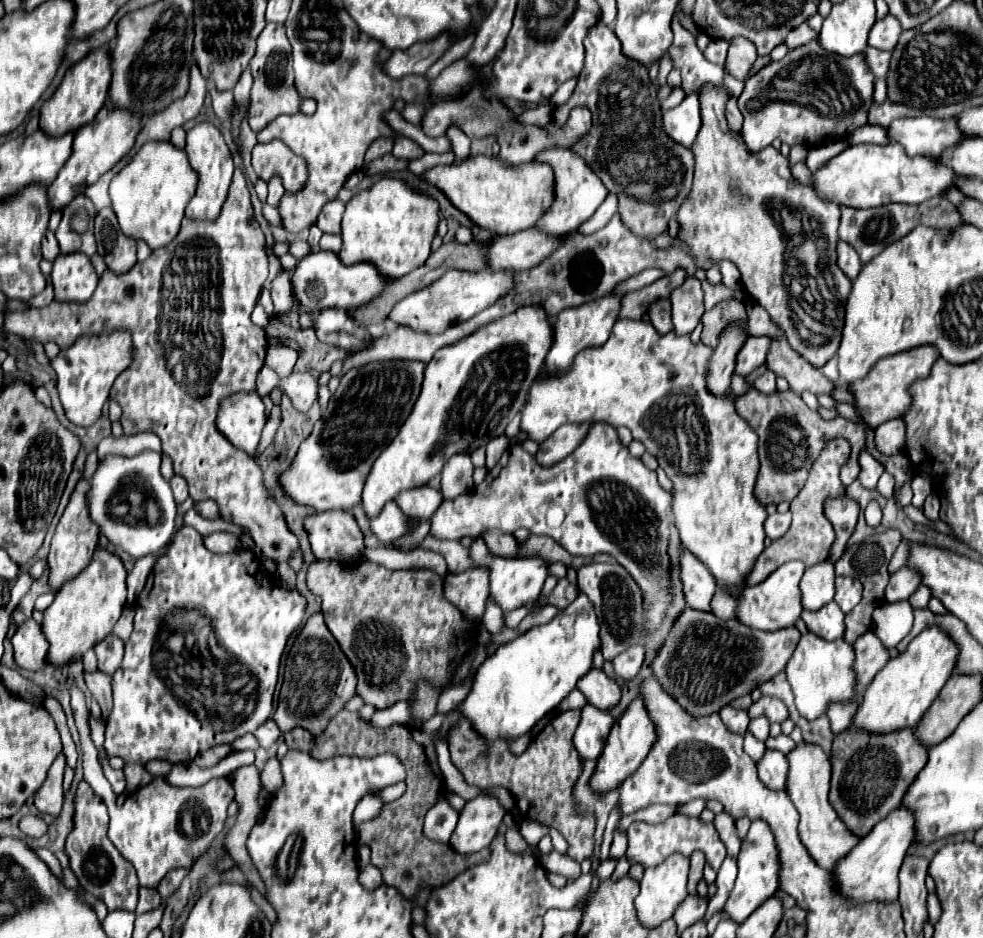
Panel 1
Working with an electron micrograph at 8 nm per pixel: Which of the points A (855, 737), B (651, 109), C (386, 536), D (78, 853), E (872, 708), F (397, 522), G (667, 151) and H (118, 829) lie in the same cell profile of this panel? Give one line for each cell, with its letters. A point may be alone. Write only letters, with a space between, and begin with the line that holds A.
A
B G
C F
D
E
H

